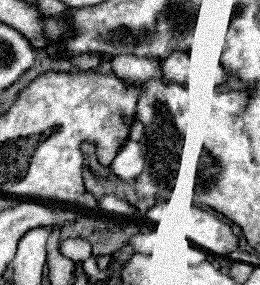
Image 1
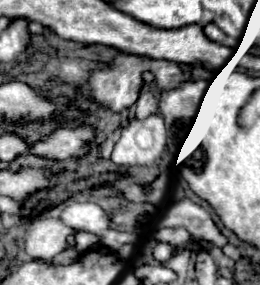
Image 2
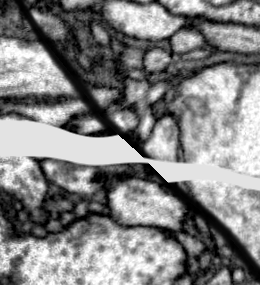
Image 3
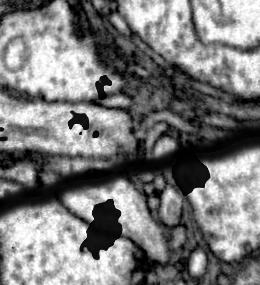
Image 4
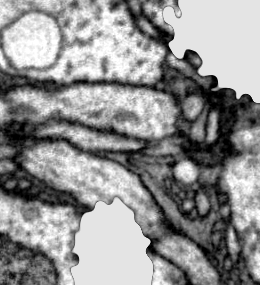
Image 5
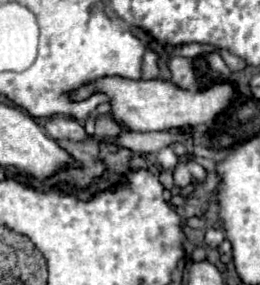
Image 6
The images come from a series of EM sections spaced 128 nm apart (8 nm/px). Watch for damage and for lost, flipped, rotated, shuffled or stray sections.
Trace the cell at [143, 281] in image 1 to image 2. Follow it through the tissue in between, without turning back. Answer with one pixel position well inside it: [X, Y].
[177, 237]

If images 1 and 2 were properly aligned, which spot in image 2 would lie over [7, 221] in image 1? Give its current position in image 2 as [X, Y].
[25, 230]

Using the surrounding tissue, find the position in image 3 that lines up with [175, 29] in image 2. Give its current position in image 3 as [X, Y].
[144, 4]

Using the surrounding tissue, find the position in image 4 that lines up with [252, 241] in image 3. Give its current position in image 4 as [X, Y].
[227, 220]

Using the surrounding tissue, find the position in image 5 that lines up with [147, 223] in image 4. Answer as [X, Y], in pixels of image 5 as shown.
[183, 244]

